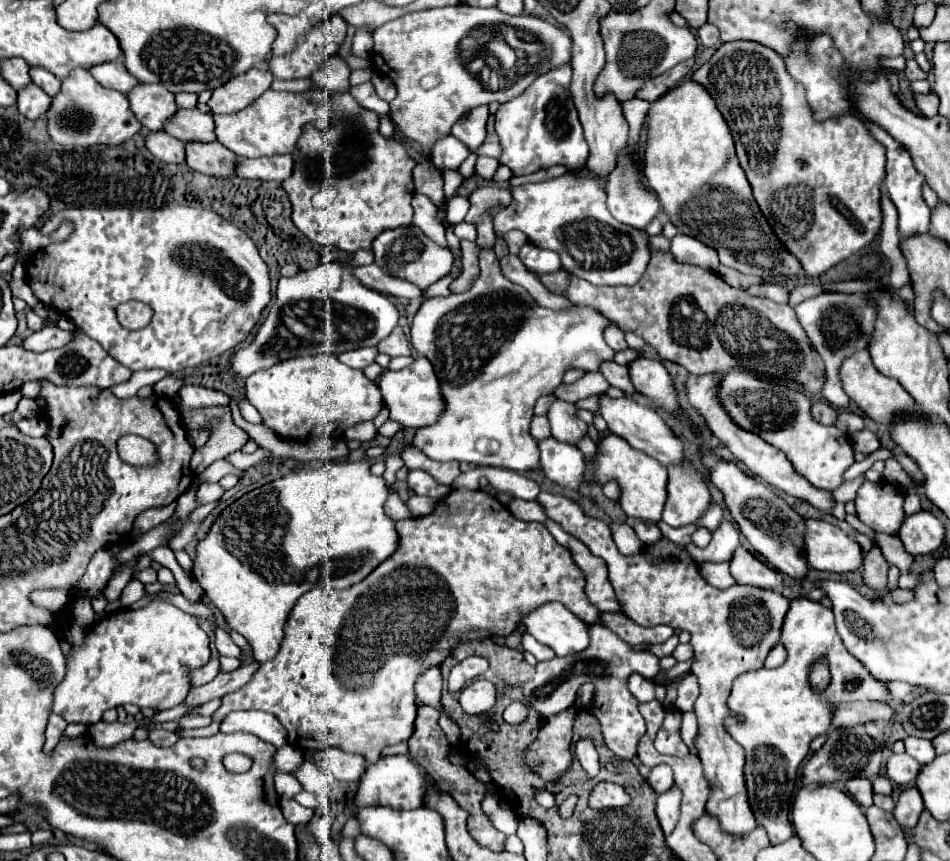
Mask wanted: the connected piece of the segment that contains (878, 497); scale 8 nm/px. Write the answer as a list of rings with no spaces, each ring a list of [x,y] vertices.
[[[864,480],[856,496],[856,516],[876,532],[896,534],[904,520],[904,492],[886,480]]]

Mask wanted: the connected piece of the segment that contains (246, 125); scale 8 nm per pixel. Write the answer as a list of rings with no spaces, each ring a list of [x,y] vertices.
[[[266,90],[256,102],[248,108],[232,114],[212,114],[216,124],[216,140],[232,150],[240,158],[258,158],[272,154],[294,154],[296,142],[302,134],[302,128],[314,122],[320,130],[330,126],[332,102],[330,96],[322,90],[310,92],[274,92]]]

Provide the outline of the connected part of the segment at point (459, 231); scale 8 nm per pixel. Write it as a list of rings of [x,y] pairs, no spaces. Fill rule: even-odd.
[[[468,222],[456,224],[454,234],[456,234],[458,238],[464,238],[464,240],[476,240],[476,228],[474,228],[472,224],[468,224]]]

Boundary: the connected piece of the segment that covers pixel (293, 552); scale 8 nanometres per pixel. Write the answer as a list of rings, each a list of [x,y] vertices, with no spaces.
[[[366,458],[350,462],[324,462],[320,468],[302,466],[286,476],[250,490],[232,502],[212,524],[204,540],[196,546],[192,576],[202,586],[212,604],[226,616],[232,630],[240,632],[252,646],[254,658],[266,662],[274,658],[284,638],[284,622],[294,602],[316,586],[330,586],[336,590],[350,588],[362,582],[380,562],[384,562],[398,542],[394,534],[394,520],[390,520],[382,506],[388,498],[384,478],[370,472]]]

